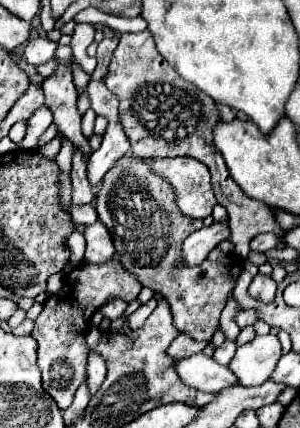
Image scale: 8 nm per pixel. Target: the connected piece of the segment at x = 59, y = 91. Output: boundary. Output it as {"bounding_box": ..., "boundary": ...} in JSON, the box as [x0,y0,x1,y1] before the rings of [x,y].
{"bounding_box":[42,45,92,155],"boundary":[[[58,45],[56,59],[58,59],[58,67],[42,83],[46,95],[46,107],[54,113],[54,123],[58,131],[76,147],[82,147],[82,153],[90,155],[92,153],[90,145],[86,137],[80,133],[80,113],[76,109],[78,93],[72,83],[72,71],[70,71],[72,49]]]}

